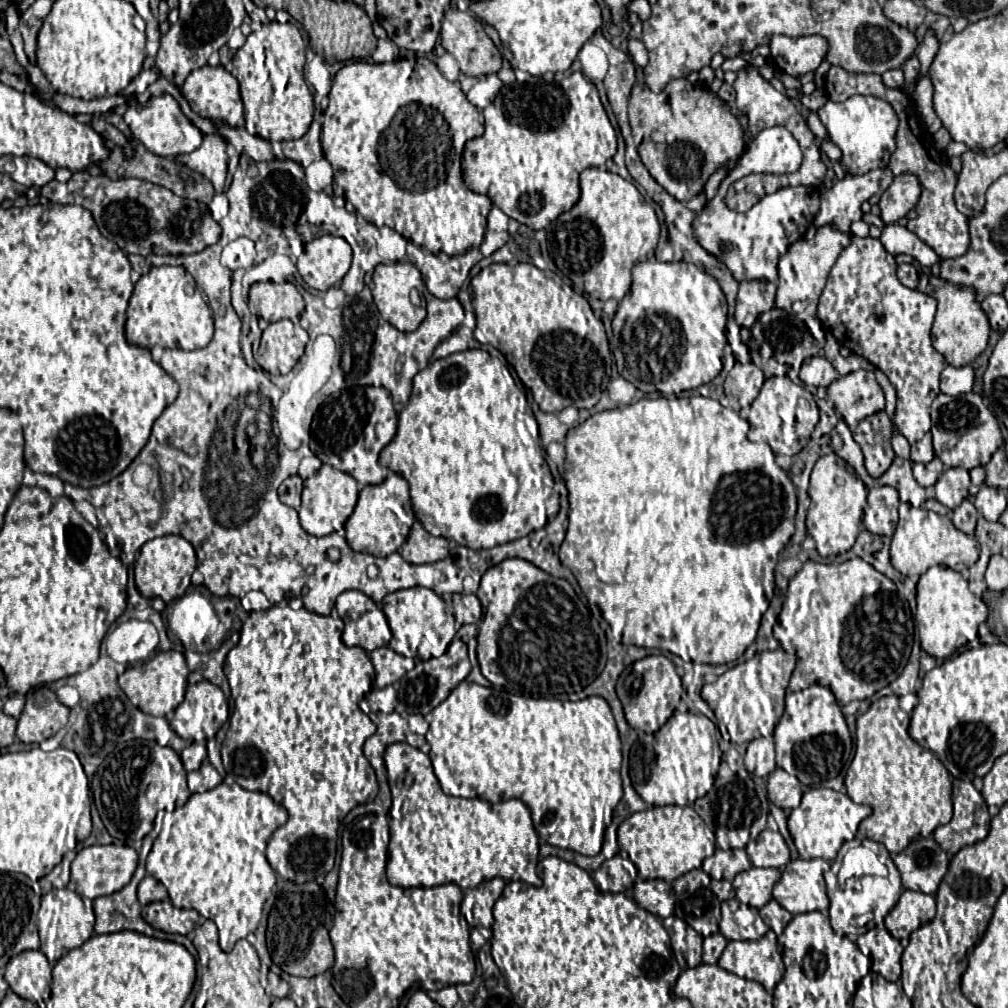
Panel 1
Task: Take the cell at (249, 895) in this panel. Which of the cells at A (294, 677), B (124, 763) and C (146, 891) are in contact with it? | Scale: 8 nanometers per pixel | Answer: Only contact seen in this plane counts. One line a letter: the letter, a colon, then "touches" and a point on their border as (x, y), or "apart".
A: touches (275, 829)
B: touches (168, 811)
C: touches (160, 883)

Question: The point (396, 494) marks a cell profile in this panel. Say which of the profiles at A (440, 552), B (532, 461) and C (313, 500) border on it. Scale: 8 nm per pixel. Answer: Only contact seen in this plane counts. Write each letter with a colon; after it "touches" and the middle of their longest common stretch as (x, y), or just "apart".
A: touches (406, 536)
B: touches (409, 491)
C: touches (352, 512)

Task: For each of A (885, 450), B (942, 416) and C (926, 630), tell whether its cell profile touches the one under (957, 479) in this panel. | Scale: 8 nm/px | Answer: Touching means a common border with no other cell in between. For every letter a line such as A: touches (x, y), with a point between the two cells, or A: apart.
A: apart
B: touches (957, 466)
C: apart

